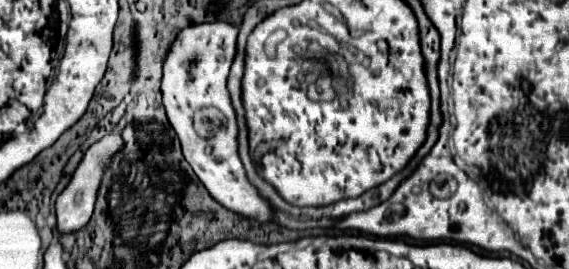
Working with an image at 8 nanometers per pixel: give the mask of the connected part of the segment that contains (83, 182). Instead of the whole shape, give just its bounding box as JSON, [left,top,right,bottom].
[55,132,123,234]

